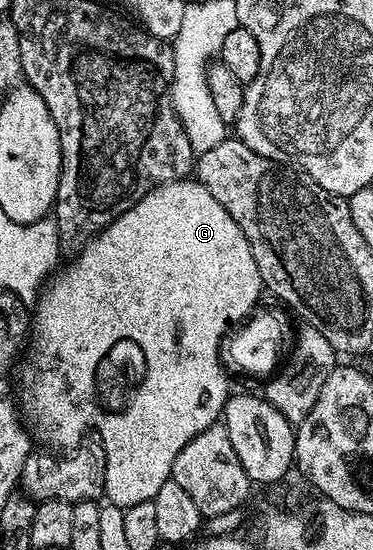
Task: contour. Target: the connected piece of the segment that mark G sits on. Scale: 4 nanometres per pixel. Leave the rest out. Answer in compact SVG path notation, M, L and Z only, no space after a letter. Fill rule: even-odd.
M196 179L170 181L166 185L159 185L148 195L144 195L144 199L137 201L131 209L124 211L124 215L117 217L104 232L96 234L87 245L77 250L75 257L78 258L71 265L63 264L47 280L33 306L32 336L28 342L30 374L22 381L20 409L33 436L46 444L43 446L54 451L70 451L75 448L74 441L70 438L70 425L98 428L98 433L102 436L100 453L106 458L104 497L109 504L118 505L123 510L136 503L153 501L156 491L160 491L160 487L171 480L176 455L180 455L180 451L184 451L187 443L200 435L200 431L212 427L223 416L226 400L232 396L232 389L229 381L231 378L223 366L219 349L231 328L230 321L245 322L255 312L258 296L264 293L264 286L244 231L240 231L236 219L232 219L232 215L228 215L228 211L220 207L220 203L216 203L216 199L212 199L210 192Z

